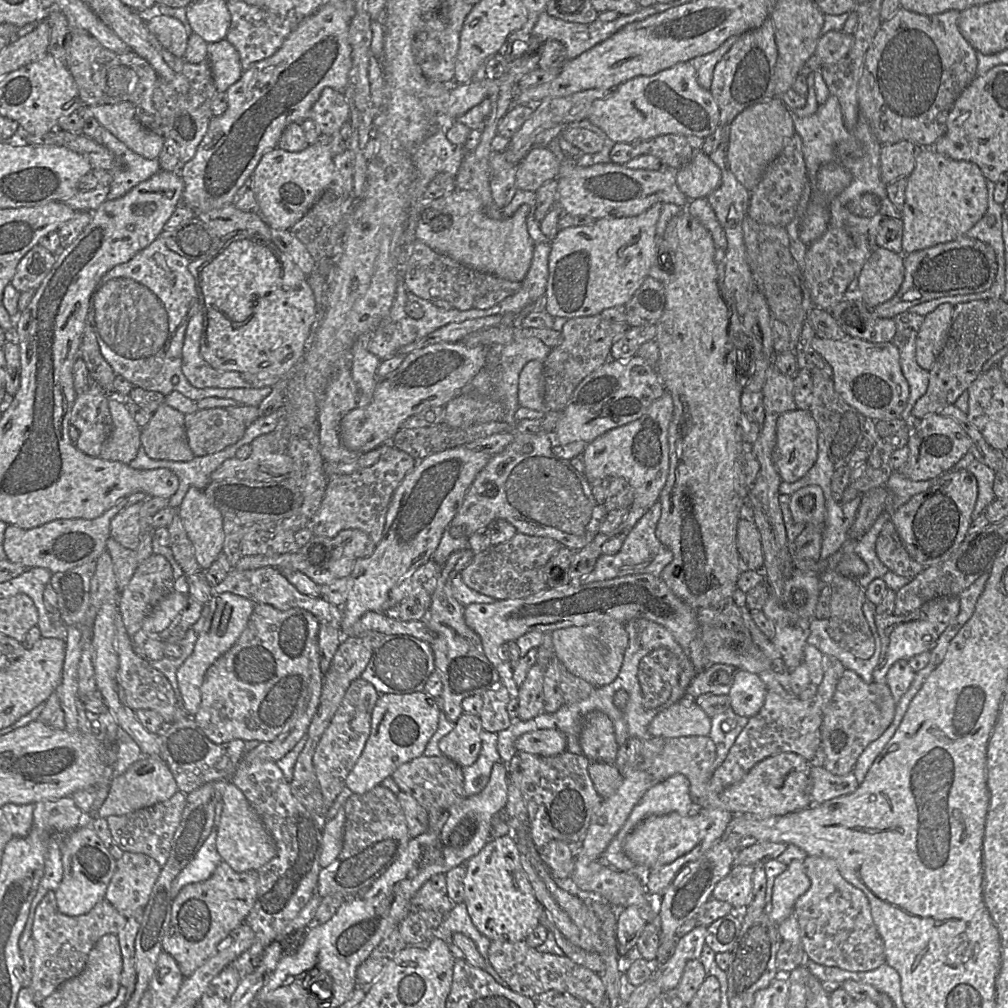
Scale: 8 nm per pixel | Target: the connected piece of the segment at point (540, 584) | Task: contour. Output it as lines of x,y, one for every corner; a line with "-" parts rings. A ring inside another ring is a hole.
517,533
511,540
490,546
476,554
472,562
462,570
462,580
469,588
496,600
526,598
547,588
546,565
561,546
559,542
552,538

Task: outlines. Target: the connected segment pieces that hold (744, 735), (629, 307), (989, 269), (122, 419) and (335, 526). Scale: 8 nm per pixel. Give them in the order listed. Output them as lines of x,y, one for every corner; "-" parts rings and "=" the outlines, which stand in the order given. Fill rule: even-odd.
767,691
762,708
749,718
727,757
714,771
709,781
710,790
721,793
727,787
739,782
757,763
779,753
792,752
809,762
815,761
821,746
822,721
823,705
820,696
815,695
807,700
798,697
788,700
775,692
=
647,276
624,306
626,322
630,327
656,324
665,307
663,284
=
966,235
903,254
903,257
904,279
899,290
890,300
871,308
878,317
894,318
910,307
940,297
986,291
994,283
997,274
997,260
992,247
=
110,395
108,406
111,413
112,432
104,442
99,458
130,464
141,446
141,427
127,409
123,398
=
390,443
386,444
387,449
372,466
351,474
338,474
327,477
327,486
321,505
306,526
314,536
335,537
341,530
356,528
366,532
375,544
380,542
385,527
386,514
394,492
418,462
408,453
395,448

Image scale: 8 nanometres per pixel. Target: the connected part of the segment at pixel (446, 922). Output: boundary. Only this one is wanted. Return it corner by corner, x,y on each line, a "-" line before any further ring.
464,903
456,904
449,914
445,915
441,925
435,932
435,937
443,940
456,959
460,959
463,958
463,953
453,943
454,933
462,933
469,937
475,943
483,958
487,959
491,940
476,928

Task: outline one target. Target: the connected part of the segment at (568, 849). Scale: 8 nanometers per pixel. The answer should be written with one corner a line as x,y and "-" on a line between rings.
551,840
542,849
540,857
556,881
569,881
574,870
574,846
561,840

